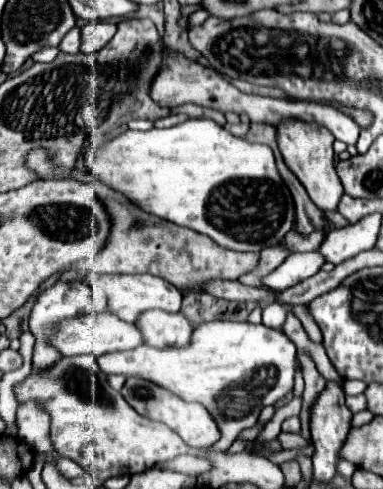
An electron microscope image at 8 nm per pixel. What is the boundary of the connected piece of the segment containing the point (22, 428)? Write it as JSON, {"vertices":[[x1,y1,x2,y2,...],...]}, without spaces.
{"vertices":[[20,405,18,407,18,435,26,439,38,453,54,453,48,437,48,419,46,413,34,409,34,405]]}

